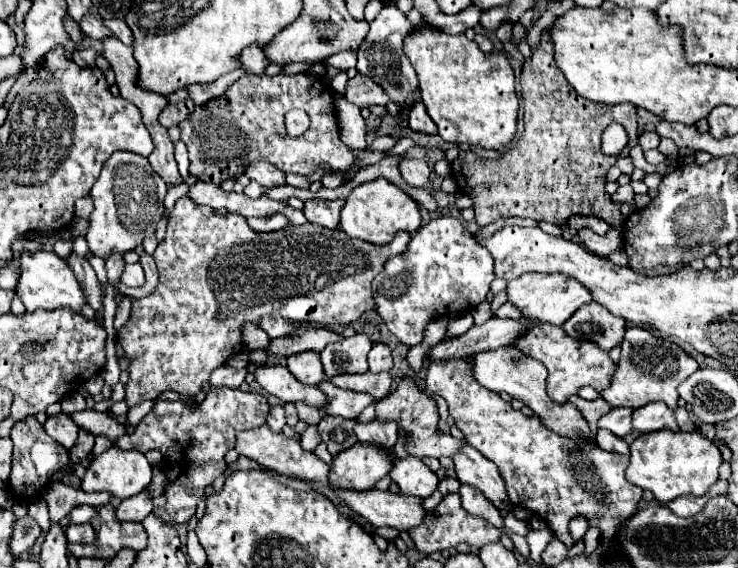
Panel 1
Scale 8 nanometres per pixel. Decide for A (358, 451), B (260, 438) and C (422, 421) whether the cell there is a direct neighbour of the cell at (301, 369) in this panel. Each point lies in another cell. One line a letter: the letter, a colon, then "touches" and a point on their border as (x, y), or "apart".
A: apart
B: apart
C: apart

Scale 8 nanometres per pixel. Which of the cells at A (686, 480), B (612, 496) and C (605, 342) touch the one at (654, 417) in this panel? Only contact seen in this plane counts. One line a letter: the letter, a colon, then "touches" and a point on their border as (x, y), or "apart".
A: touches (660, 429)
B: apart
C: apart

